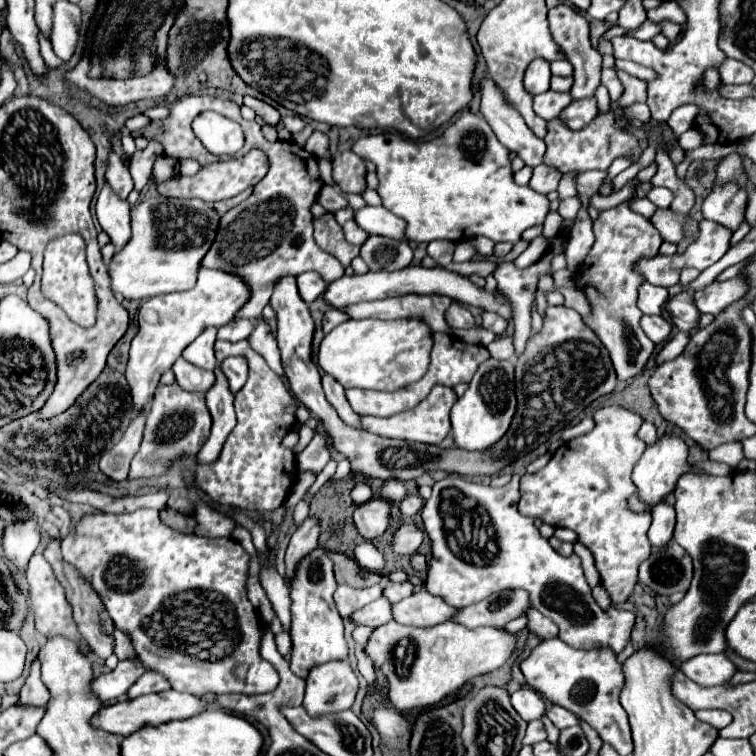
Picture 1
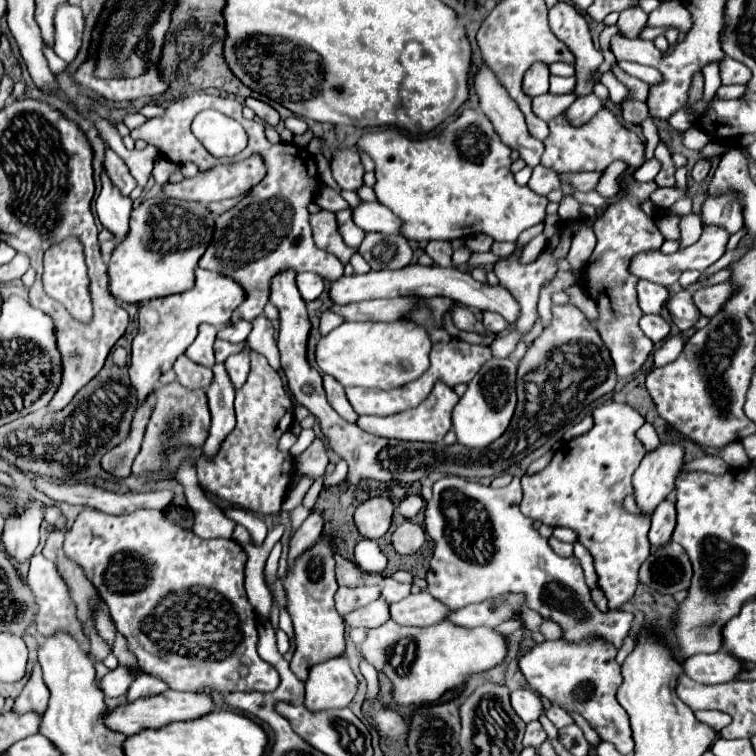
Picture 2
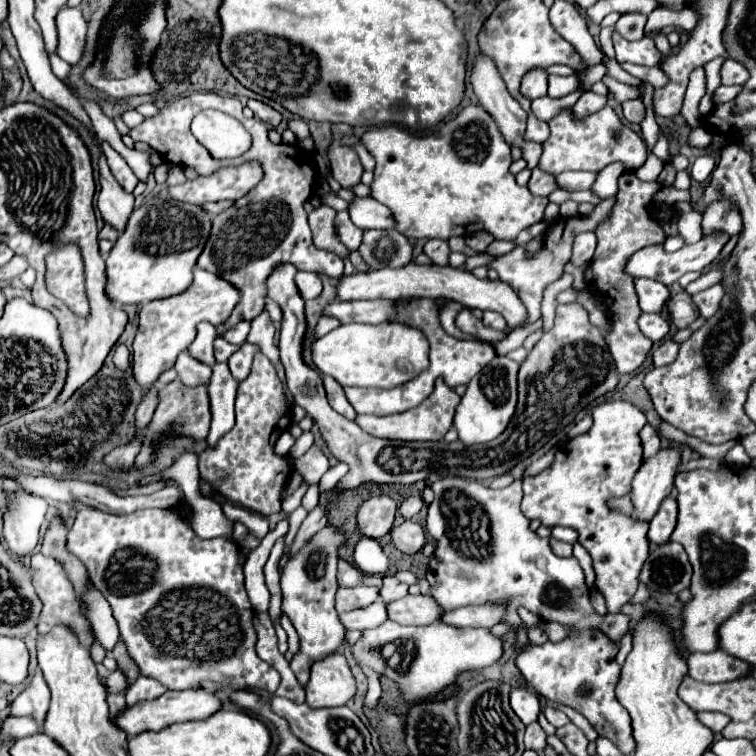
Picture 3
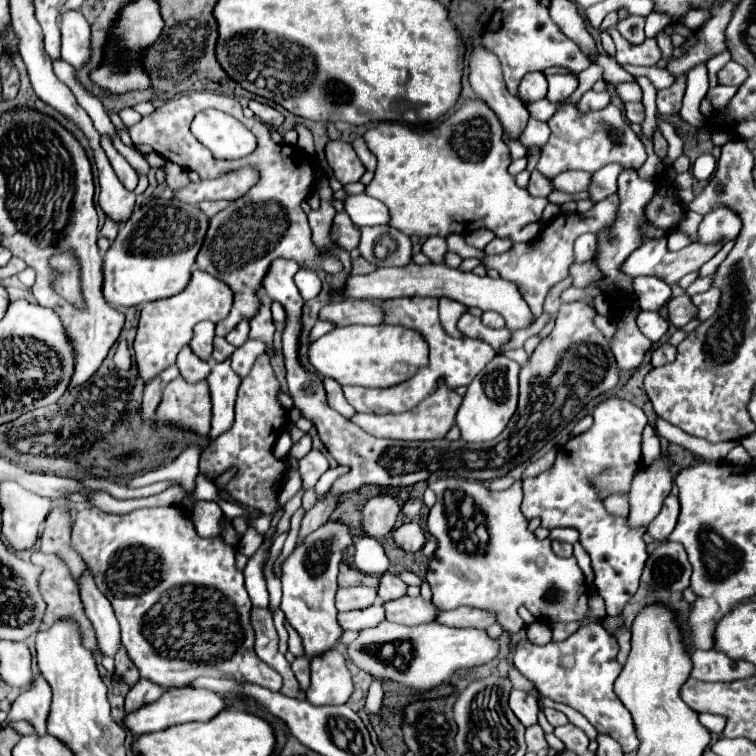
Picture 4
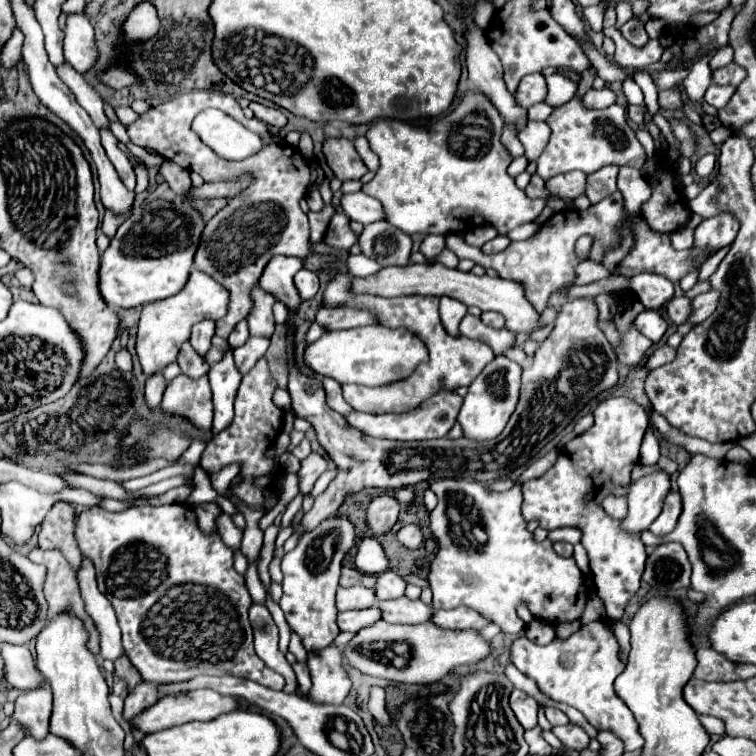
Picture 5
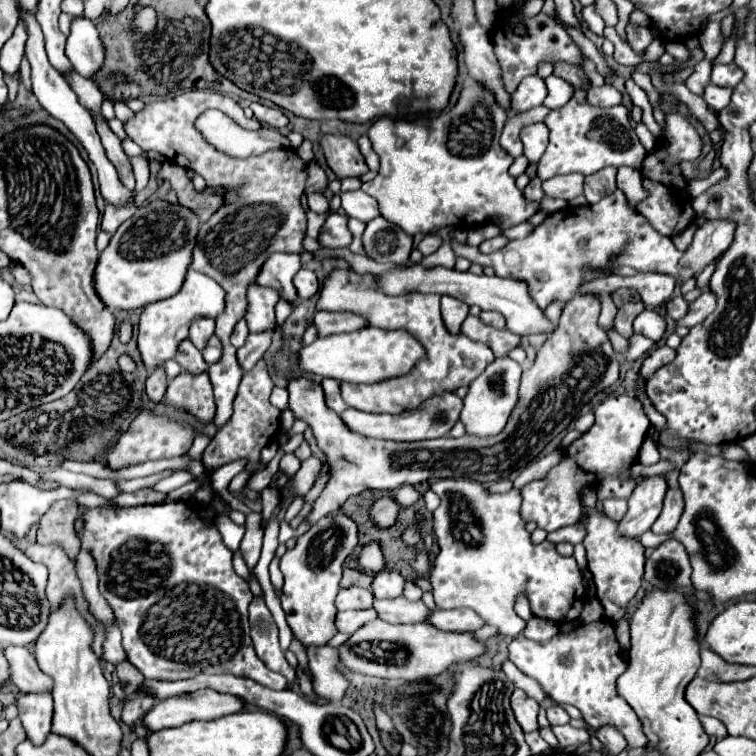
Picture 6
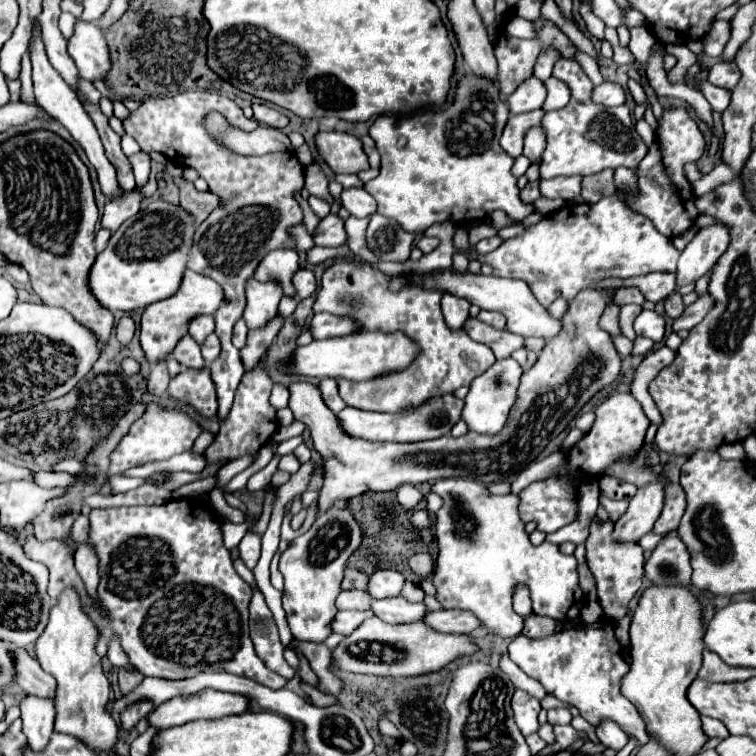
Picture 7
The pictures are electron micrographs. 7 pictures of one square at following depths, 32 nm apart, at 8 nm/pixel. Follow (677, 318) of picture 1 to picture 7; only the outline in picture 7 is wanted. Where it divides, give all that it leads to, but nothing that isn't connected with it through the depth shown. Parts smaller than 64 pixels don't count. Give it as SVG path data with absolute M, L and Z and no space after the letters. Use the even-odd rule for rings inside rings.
M674 292L672 296L668 296L668 300L664 300L664 310L666 310L666 316L670 316L670 318L678 318L684 312L680 292Z

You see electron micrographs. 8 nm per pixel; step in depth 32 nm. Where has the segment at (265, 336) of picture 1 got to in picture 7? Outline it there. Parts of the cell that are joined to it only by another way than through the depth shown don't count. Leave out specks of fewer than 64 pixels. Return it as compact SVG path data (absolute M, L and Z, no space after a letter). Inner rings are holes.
M250 278L246 284L246 308L242 314L248 328L260 328L270 318L274 318L282 296L284 296L284 290L278 280L258 282Z

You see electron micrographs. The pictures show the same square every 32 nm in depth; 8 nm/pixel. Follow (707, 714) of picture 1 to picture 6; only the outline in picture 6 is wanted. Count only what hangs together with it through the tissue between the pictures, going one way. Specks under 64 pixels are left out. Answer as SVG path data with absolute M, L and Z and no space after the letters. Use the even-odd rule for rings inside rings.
M700 716L700 722L702 722L702 726L704 726L708 736L716 736L716 738L726 738L728 736L726 726L720 720L710 718L710 716Z

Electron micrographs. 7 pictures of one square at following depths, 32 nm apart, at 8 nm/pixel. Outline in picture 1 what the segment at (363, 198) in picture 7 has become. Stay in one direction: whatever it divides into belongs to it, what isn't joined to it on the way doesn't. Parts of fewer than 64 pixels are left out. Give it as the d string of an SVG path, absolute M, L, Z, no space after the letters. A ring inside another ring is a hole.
M364 206L354 214L356 224L368 234L392 236L394 240L404 238L404 220L388 212L384 206Z

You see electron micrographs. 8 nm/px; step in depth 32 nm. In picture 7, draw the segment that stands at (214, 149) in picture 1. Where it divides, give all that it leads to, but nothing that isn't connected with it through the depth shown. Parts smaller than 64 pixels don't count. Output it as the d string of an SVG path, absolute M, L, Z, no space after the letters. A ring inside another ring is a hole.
M212 112L206 118L206 128L212 136L216 136L224 146L232 152L248 156L248 154L266 154L266 152L288 152L291 142L282 132L268 126L258 126L254 132L242 132L238 128L228 128L230 124L218 114Z

